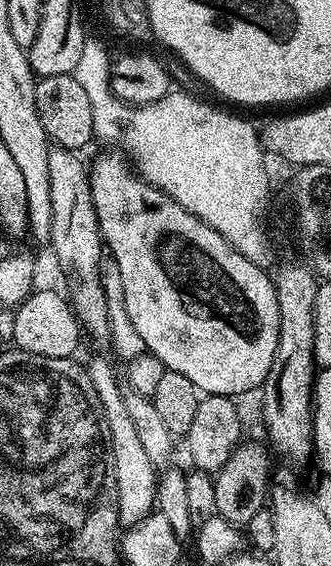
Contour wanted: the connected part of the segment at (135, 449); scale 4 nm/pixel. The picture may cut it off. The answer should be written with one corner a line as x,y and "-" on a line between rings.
95,355
91,360
86,360
85,366
89,373
89,381
93,381
93,389
97,389
99,400
101,401
101,409
103,416
107,422
107,432
109,433
109,441
111,442
111,458
115,460
115,494
117,496
117,506
119,508
119,521
124,528
130,529
136,523
147,518
151,514
155,504
155,484
157,482
157,469
153,465
153,461
149,461
149,456
145,454
145,448
141,446
137,428
133,426
133,421
129,418
129,409
125,409
124,388
119,388
121,379
115,376
116,364
110,358
106,359
103,355

